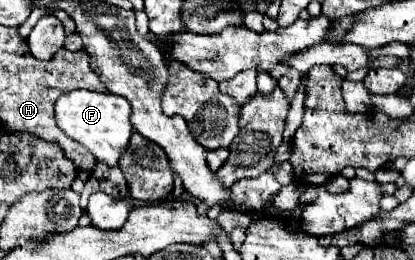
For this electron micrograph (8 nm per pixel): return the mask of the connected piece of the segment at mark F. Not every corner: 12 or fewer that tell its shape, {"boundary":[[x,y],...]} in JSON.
{"boundary":[[68,91],[56,123],[96,161],[118,165],[132,125],[112,93]]}

